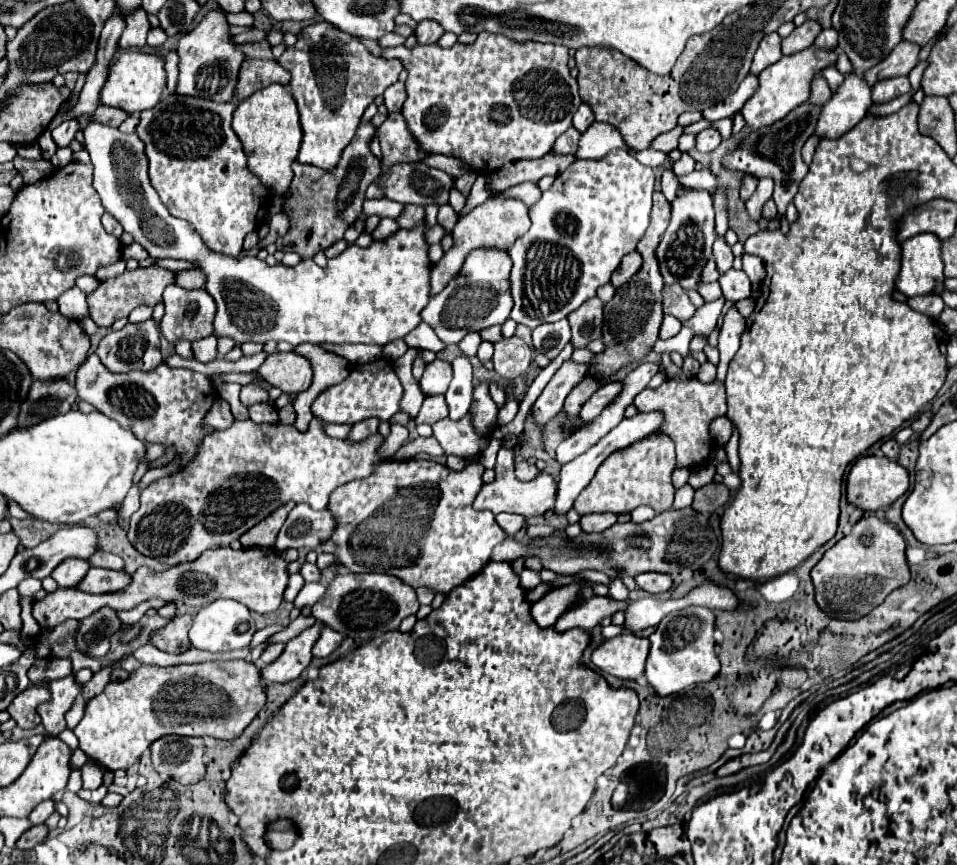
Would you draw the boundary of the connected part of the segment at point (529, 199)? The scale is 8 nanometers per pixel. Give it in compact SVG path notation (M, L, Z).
M524 182L524 184L508 188L504 194L512 196L512 198L520 198L526 206L532 206L540 198L540 188L536 182Z

